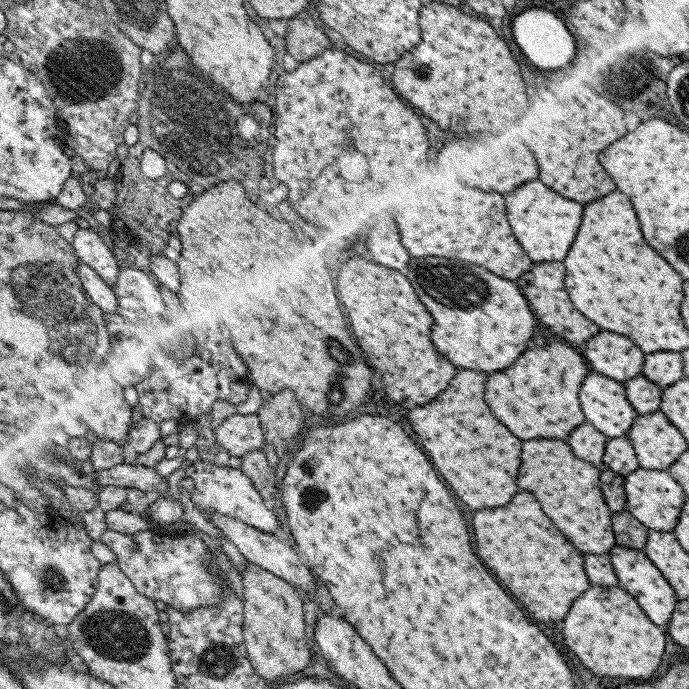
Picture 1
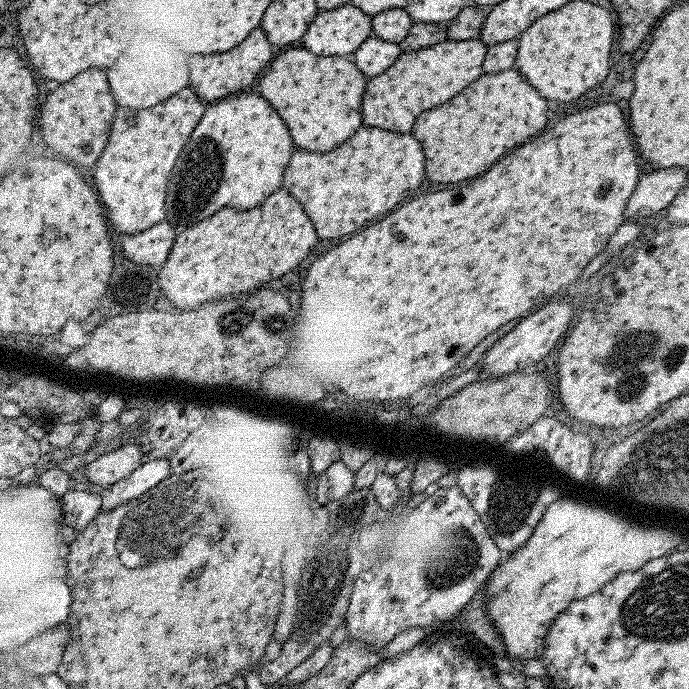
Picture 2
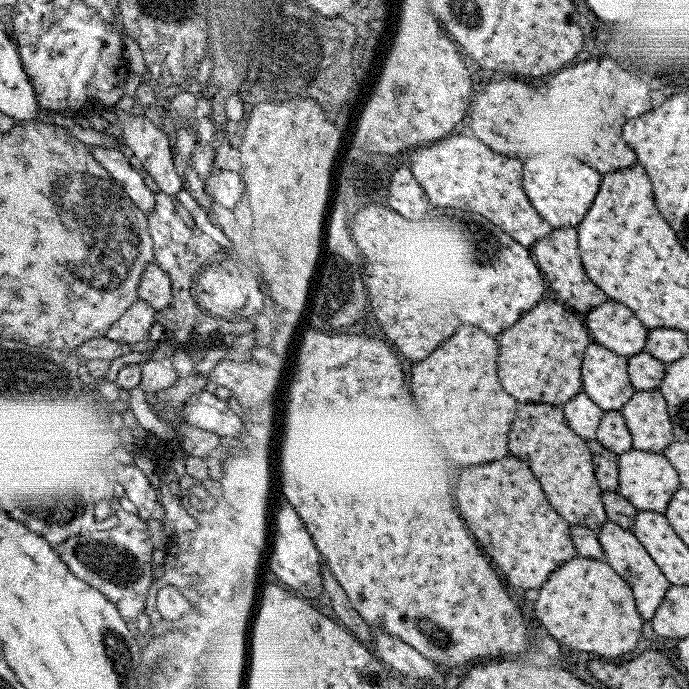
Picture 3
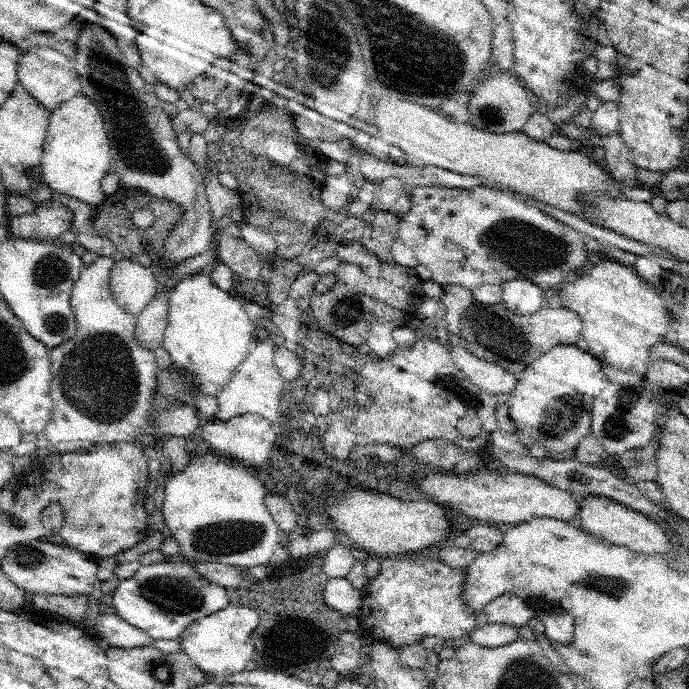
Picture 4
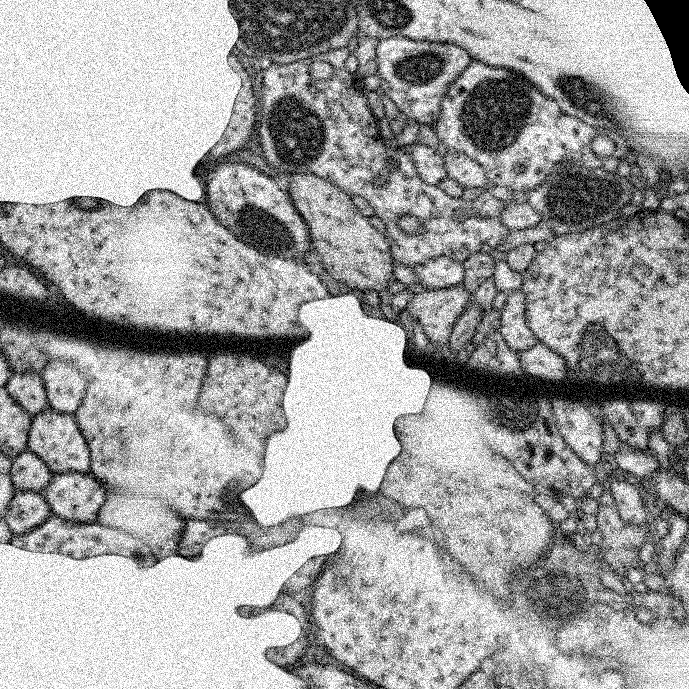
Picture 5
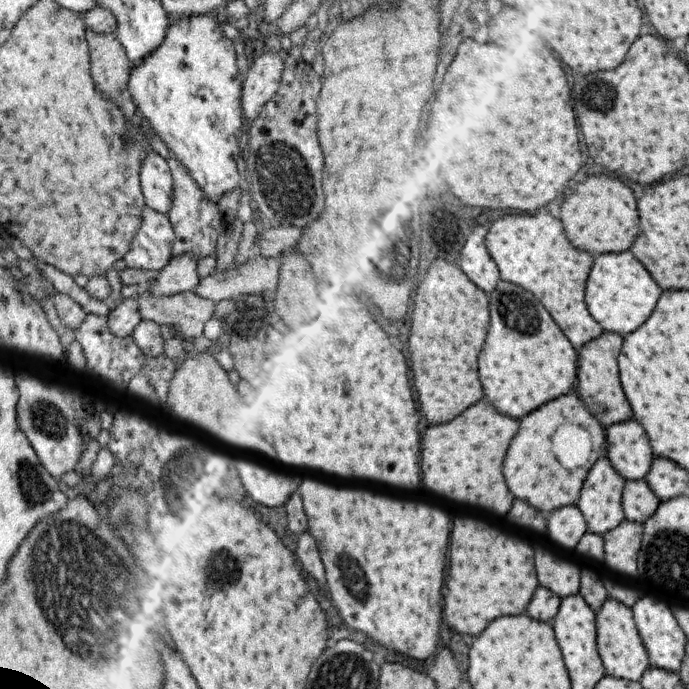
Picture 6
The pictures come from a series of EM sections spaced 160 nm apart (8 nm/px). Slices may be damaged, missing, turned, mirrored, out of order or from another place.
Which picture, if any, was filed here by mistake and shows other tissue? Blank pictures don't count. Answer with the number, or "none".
4

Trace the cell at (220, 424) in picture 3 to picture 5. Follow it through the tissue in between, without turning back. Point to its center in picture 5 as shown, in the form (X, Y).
(436, 273)

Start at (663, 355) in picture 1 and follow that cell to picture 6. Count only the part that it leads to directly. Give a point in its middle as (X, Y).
(664, 479)

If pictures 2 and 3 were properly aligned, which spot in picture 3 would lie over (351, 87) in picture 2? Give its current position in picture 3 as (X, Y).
(551, 390)

